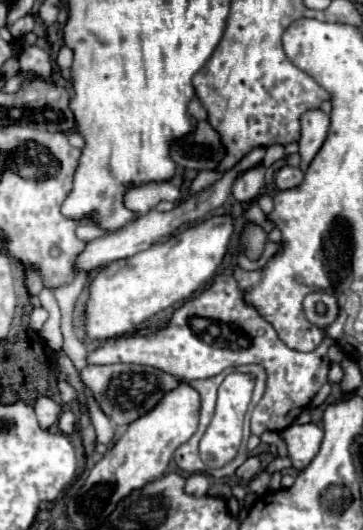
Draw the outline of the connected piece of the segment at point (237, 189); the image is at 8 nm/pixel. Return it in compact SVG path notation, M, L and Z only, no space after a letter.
M252 167L244 171L232 185L232 195L236 201L254 201L264 187L264 167Z

